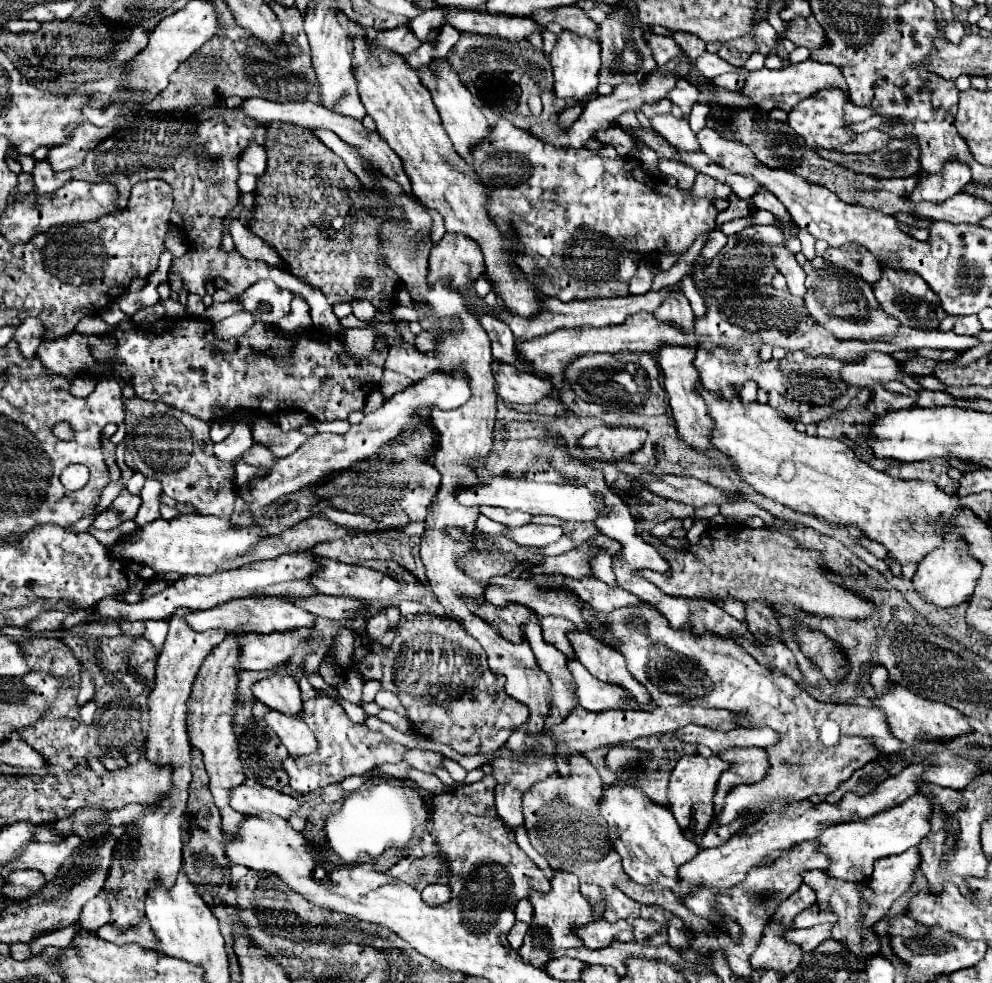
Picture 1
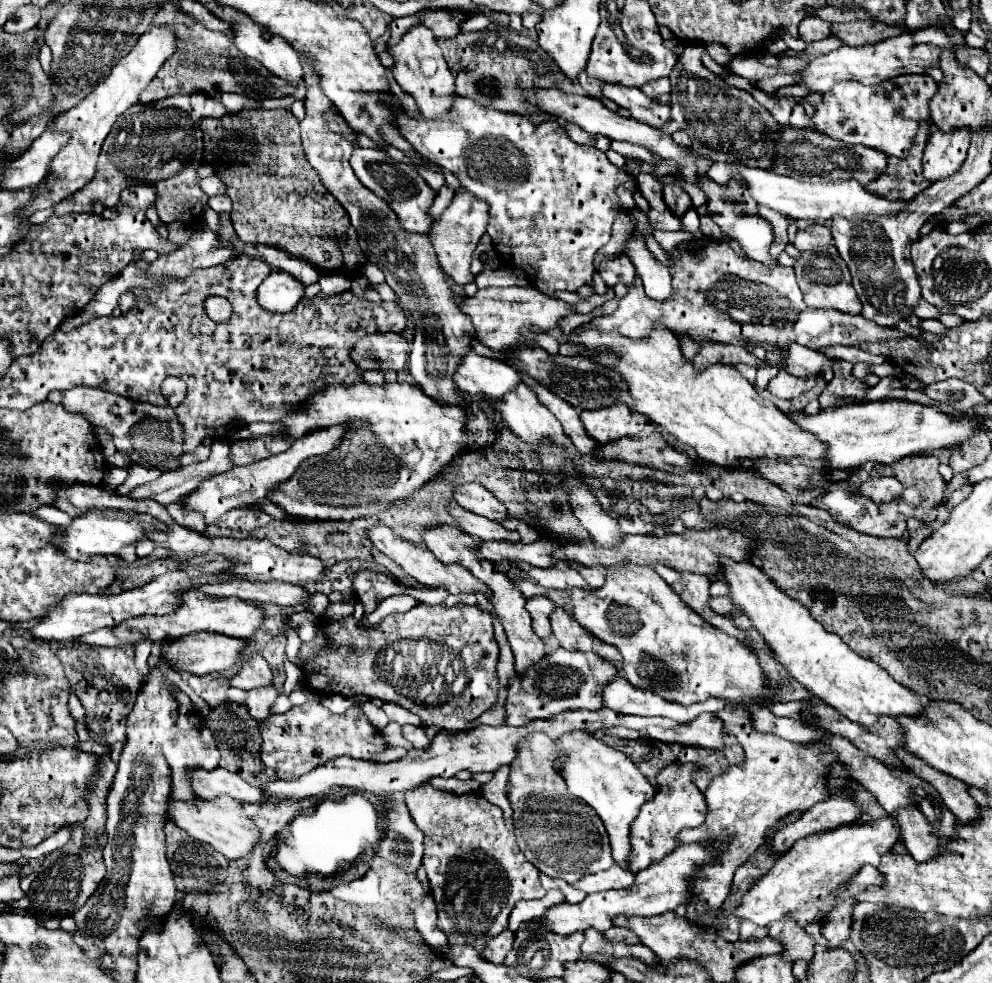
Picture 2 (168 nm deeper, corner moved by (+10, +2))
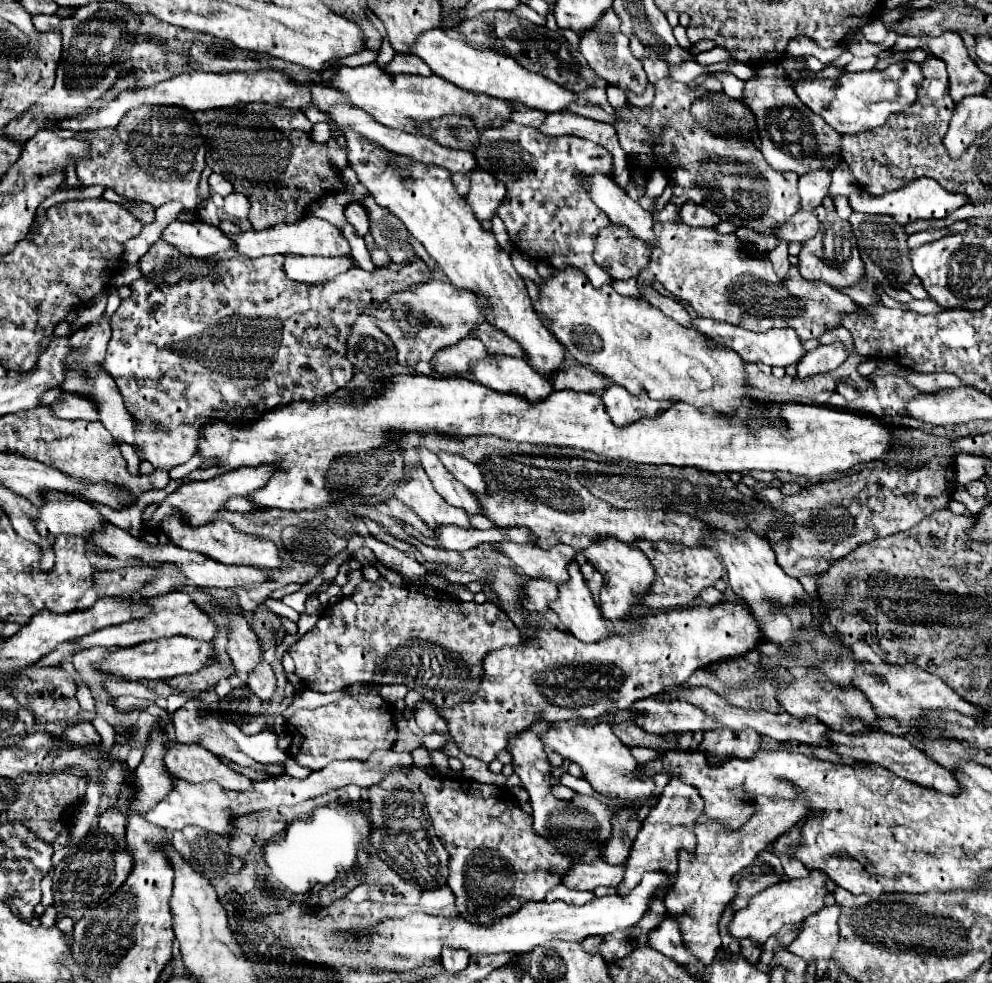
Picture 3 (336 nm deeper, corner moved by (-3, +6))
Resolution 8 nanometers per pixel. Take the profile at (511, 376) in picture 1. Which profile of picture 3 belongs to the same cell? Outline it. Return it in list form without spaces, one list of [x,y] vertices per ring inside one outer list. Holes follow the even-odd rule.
[[[467,336],[455,346],[439,350],[431,358],[431,364],[441,376],[469,376],[469,364],[485,356],[487,350],[483,348],[483,342],[473,336]]]

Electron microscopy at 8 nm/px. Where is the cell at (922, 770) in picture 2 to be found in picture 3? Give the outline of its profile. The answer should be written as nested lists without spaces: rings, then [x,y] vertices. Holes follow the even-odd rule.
[[[829,730],[829,742],[833,742],[833,750],[837,754],[851,756],[853,760],[881,764],[903,780],[909,780],[909,782],[915,782],[915,784],[921,784],[921,786],[927,786],[927,788],[933,788],[933,790],[939,790],[945,794],[959,792],[959,786],[957,786],[957,780],[953,778],[953,774],[947,768],[927,760],[919,748],[911,746],[911,740],[907,736],[895,736],[889,732],[881,732],[881,730],[869,730],[865,734],[845,734],[845,732]]]

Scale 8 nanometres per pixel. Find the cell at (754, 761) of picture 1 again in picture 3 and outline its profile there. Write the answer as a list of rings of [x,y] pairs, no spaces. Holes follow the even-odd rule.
[[[719,728],[713,732],[705,732],[701,748],[715,762],[723,762],[727,758],[751,758],[761,744],[761,736],[755,730],[733,732],[729,728]]]

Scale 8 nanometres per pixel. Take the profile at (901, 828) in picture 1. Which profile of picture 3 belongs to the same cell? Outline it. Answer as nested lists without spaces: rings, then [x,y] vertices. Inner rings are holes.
[[[811,870],[809,878],[787,880],[787,882],[777,882],[777,884],[769,886],[767,890],[753,896],[749,900],[747,908],[743,908],[741,912],[735,912],[731,924],[727,926],[727,932],[737,940],[749,938],[759,946],[763,946],[767,938],[775,936],[779,946],[787,946],[795,938],[799,924],[807,916],[811,916],[811,914],[815,914],[817,910],[823,908],[823,902],[825,902],[825,896],[827,896],[825,880],[827,880],[827,874]]]

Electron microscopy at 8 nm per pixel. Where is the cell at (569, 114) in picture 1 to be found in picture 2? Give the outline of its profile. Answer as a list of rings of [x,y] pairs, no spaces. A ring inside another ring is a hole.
[[[456,96],[454,108],[442,118],[428,120],[422,114],[410,116],[402,110],[396,112],[396,118],[392,120],[422,158],[450,170],[460,180],[462,188],[488,202],[488,234],[492,238],[494,252],[510,268],[522,270],[530,286],[544,290],[548,296],[562,290],[576,292],[580,286],[592,284],[594,252],[608,244],[616,218],[638,208],[634,202],[634,176],[614,166],[606,154],[594,146],[580,146],[572,142],[556,118],[532,124],[524,116],[488,110],[470,98]]]

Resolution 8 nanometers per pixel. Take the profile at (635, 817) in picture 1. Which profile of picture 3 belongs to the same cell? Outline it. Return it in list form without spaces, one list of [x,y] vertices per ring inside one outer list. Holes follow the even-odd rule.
[[[563,720],[553,722],[545,734],[541,734],[541,740],[551,746],[555,752],[563,754],[567,760],[577,762],[583,772],[585,780],[603,796],[609,798],[625,798],[635,802],[645,802],[653,794],[653,780],[645,778],[629,778],[627,774],[635,774],[639,770],[637,760],[631,756],[629,748],[621,744],[621,740],[613,734],[611,726],[607,722],[585,722],[585,720]]]

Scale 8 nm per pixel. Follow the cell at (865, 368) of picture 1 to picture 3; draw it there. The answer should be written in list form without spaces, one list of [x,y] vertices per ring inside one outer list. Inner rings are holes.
[[[695,318],[693,328],[699,334],[703,334],[709,344],[735,350],[737,354],[741,354],[741,358],[745,362],[763,362],[769,366],[789,366],[789,364],[799,362],[805,354],[799,336],[789,328],[769,330],[769,332],[753,332],[753,330],[745,330],[741,326],[731,326],[727,322],[717,322],[717,320],[709,320],[709,318]]]

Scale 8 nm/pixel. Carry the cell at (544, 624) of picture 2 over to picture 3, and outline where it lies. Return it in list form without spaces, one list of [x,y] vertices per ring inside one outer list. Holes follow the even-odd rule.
[[[527,580],[523,584],[523,592],[523,606],[529,612],[545,612],[549,608],[547,602],[557,598],[557,586],[545,580]]]

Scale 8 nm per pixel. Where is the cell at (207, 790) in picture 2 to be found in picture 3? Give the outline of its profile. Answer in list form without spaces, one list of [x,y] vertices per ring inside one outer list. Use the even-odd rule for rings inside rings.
[[[177,740],[167,742],[165,768],[175,778],[187,782],[217,782],[225,790],[251,790],[253,782],[243,774],[233,772],[227,764],[219,762],[217,756],[201,748],[199,744],[181,744]]]

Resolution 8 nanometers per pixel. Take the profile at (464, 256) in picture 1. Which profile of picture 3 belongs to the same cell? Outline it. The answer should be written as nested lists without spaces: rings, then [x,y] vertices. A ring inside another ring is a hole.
[[[481,168],[473,170],[470,181],[470,190],[466,199],[478,221],[490,221],[506,194],[505,184],[492,174],[485,174],[485,170]]]

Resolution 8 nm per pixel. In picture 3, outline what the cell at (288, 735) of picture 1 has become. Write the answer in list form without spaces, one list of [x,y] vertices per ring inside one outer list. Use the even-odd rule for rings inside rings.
[[[261,662],[261,666],[257,666],[257,670],[249,676],[247,684],[261,700],[269,700],[275,692],[275,674],[271,666],[267,662]]]

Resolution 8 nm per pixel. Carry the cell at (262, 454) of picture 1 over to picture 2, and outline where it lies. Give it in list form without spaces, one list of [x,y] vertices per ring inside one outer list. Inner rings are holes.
[[[214,442],[212,454],[208,456],[208,460],[178,468],[178,470],[162,472],[162,476],[156,478],[154,482],[150,482],[146,486],[138,486],[136,490],[132,490],[128,494],[128,498],[136,498],[136,500],[154,498],[156,502],[166,506],[168,502],[178,500],[182,494],[190,494],[192,490],[196,490],[196,486],[200,482],[204,482],[210,476],[216,476],[220,472],[226,472],[232,466],[234,464],[228,458],[226,442]]]

